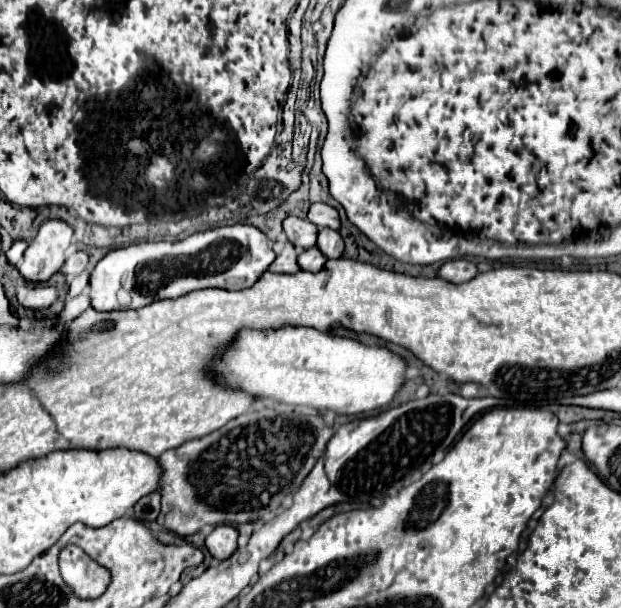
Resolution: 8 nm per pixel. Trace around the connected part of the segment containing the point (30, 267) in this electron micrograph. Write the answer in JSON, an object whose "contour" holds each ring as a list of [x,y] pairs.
{"contour":[[[48,219],[40,225],[38,235],[30,241],[24,251],[18,271],[26,281],[42,283],[48,281],[66,261],[66,249],[72,241],[72,227],[62,219]]]}

